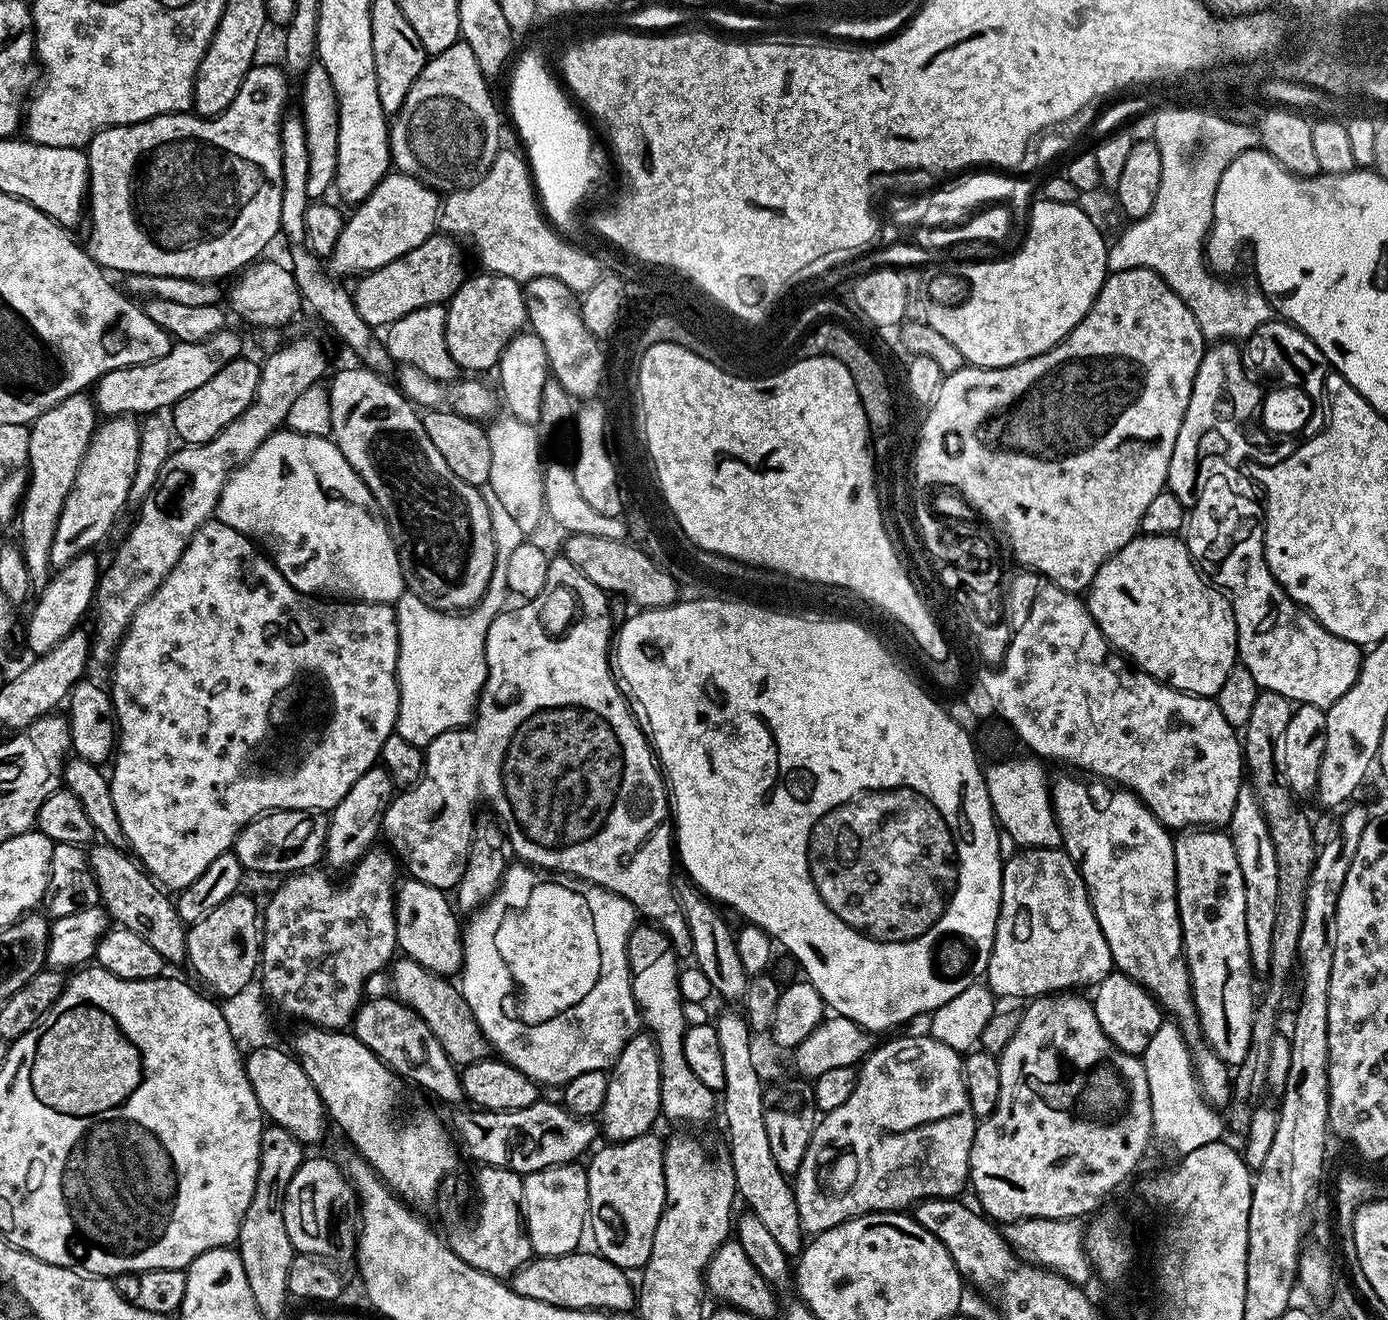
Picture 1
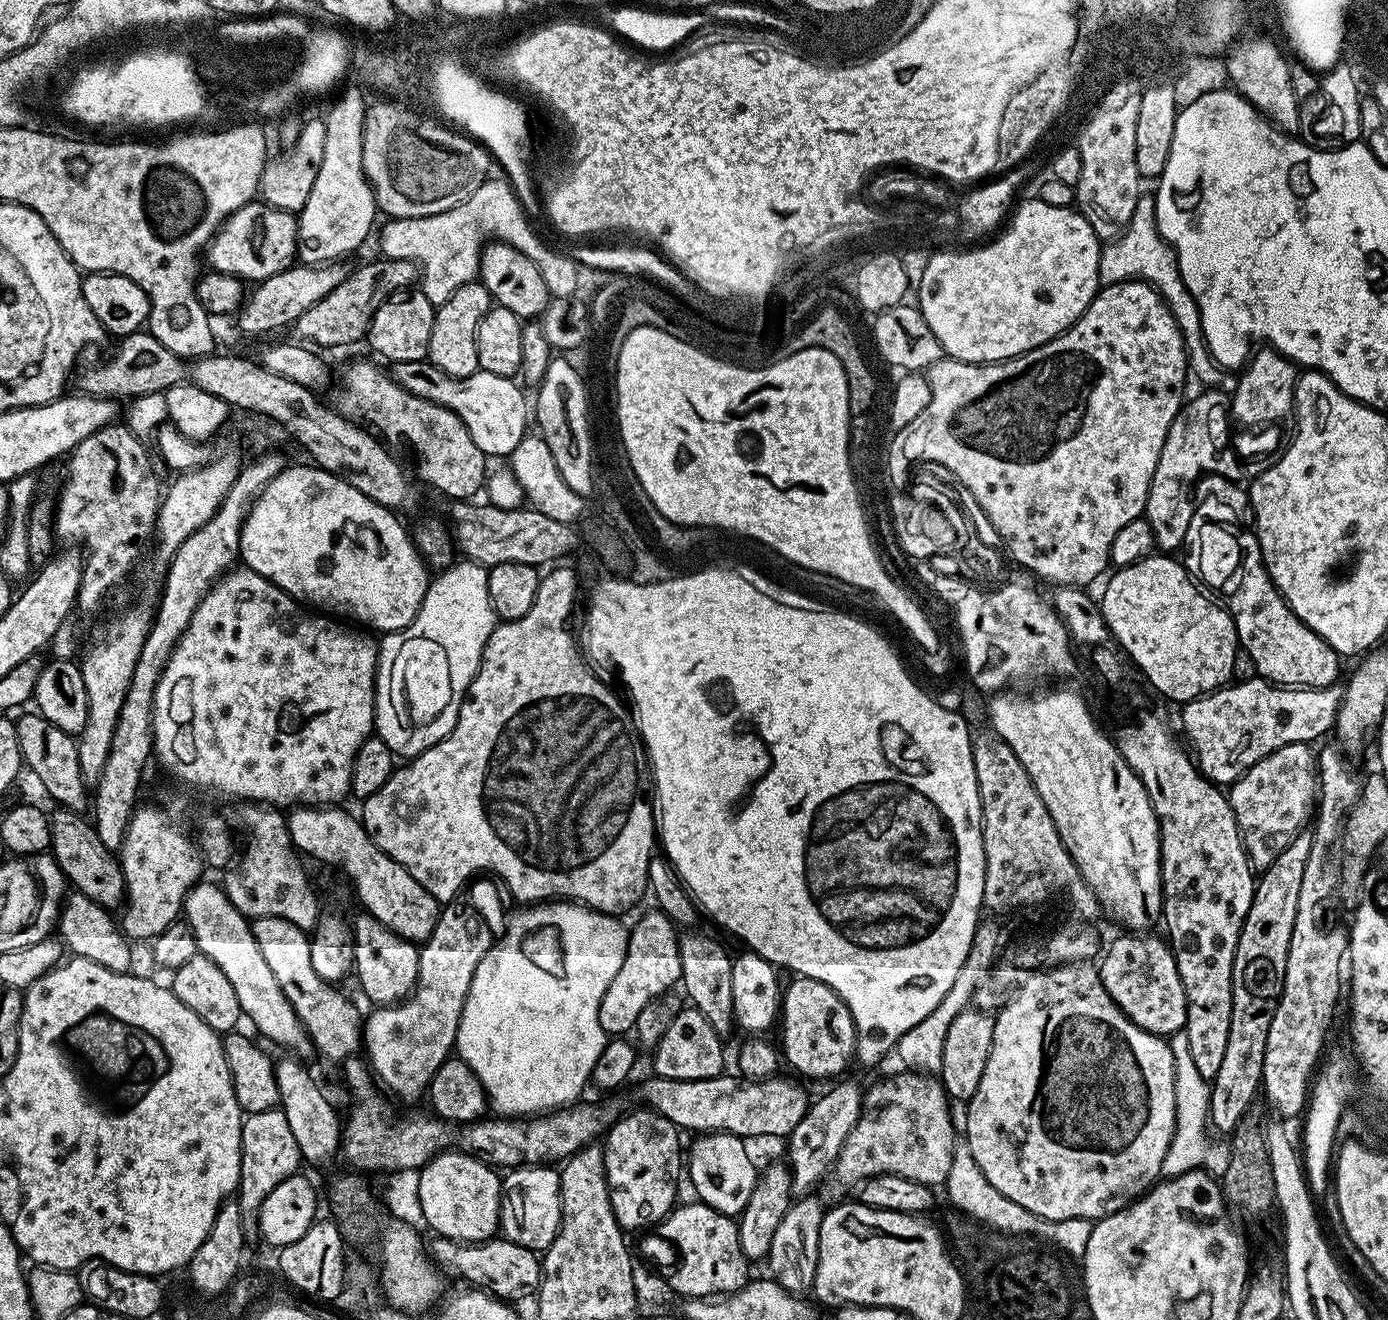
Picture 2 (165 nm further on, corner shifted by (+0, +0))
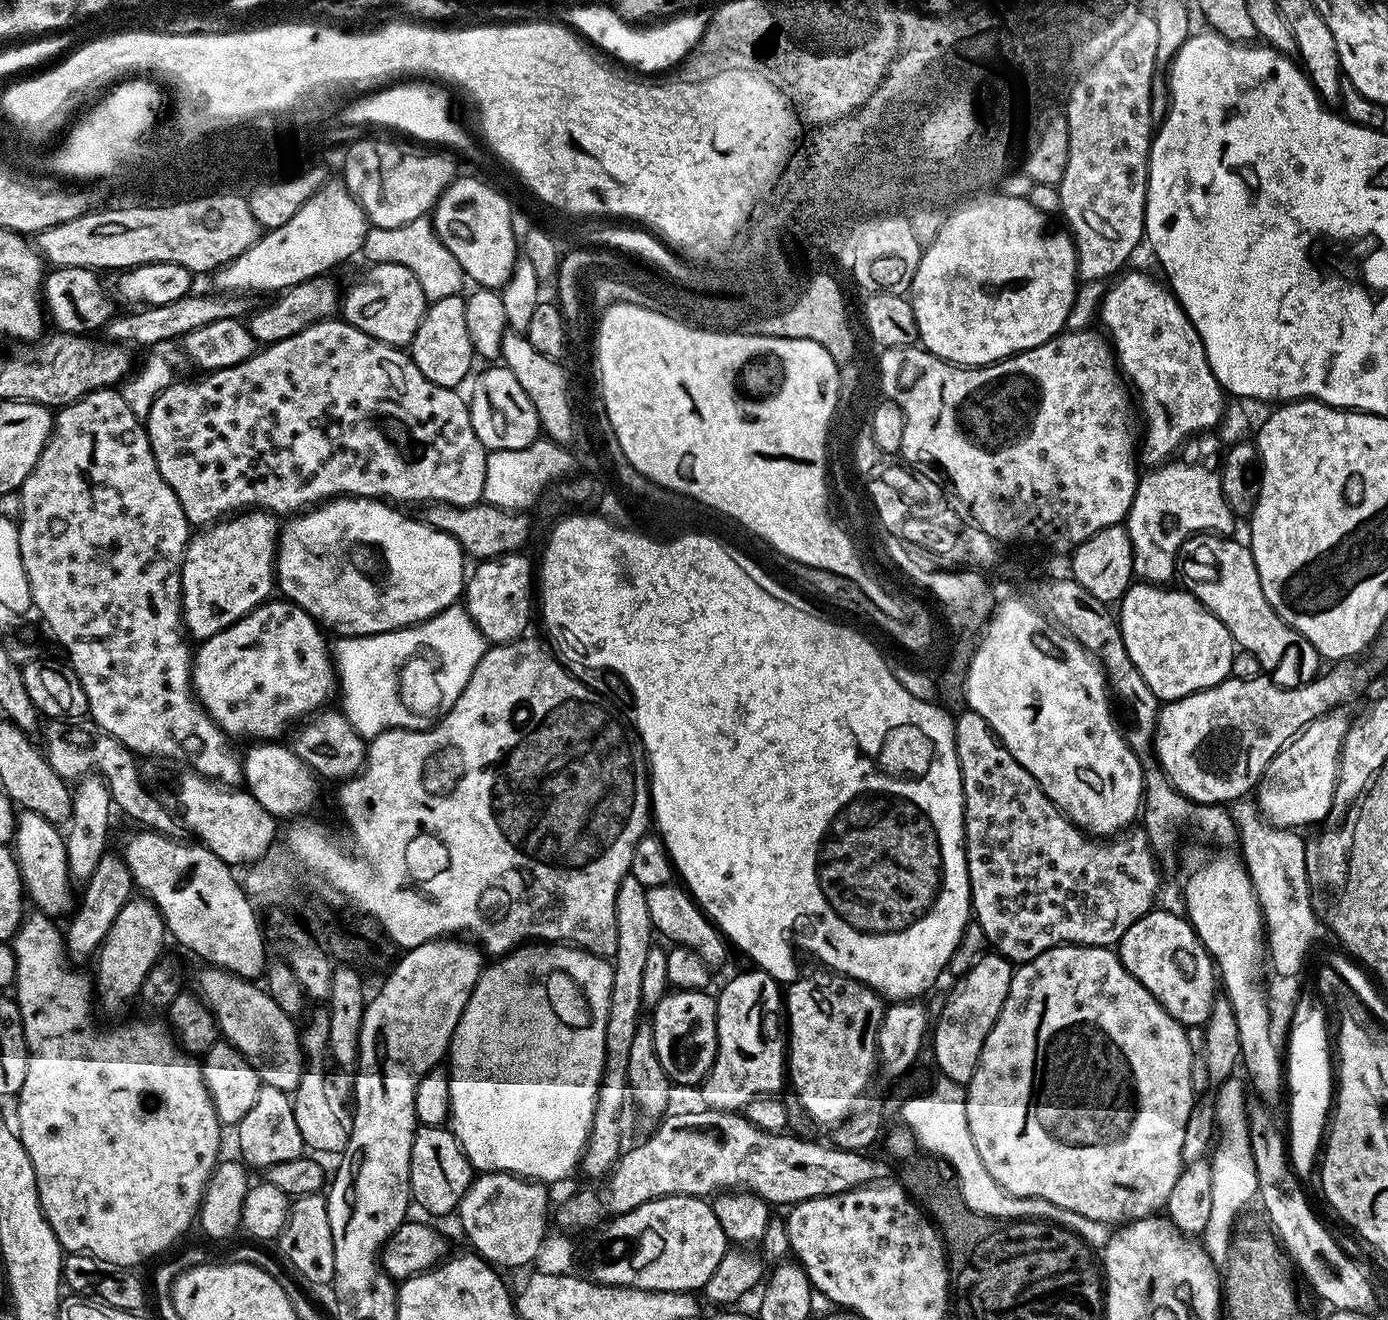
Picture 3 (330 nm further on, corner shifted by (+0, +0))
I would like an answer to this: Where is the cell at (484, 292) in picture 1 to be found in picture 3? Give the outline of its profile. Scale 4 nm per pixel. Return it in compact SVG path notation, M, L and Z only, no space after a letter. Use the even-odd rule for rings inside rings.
M460 294L431 301L425 307L424 317L410 345L410 355L418 370L422 370L422 374L438 386L459 389L460 383L469 379L468 371L472 368L474 353L470 334L466 331L464 302L465 297Z

